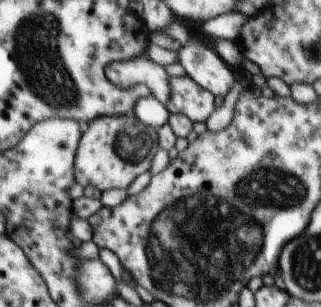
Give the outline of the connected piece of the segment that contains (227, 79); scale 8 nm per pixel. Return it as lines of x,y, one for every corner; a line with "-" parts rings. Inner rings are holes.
199,39
187,42
178,51
178,62
185,68
186,75
197,82
203,89
209,90
214,97
224,98
237,81
234,69
230,68
213,51
211,47
203,45

